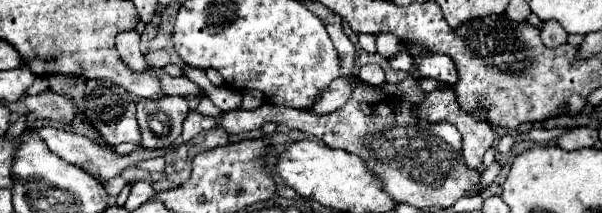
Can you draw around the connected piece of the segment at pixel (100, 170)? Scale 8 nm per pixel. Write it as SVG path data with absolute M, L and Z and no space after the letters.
M48 126L48 128L40 128L38 132L40 132L40 136L44 138L44 142L48 142L48 148L50 148L54 154L58 154L58 156L64 158L66 162L76 164L76 166L80 166L82 170L90 172L98 182L110 180L110 178L118 176L118 174L122 172L122 168L126 168L126 166L130 166L130 164L138 164L140 160L154 158L154 156L164 156L164 154L168 152L168 150L146 150L146 148L138 148L138 150L134 150L132 154L120 156L120 154L116 154L116 152L112 152L112 150L100 148L100 144L88 140L86 136L78 136L78 134L70 132L70 130L62 130L62 128Z

